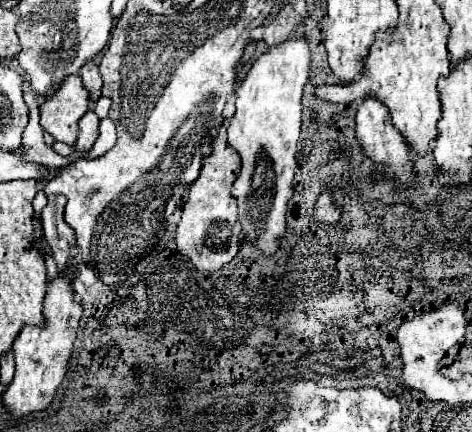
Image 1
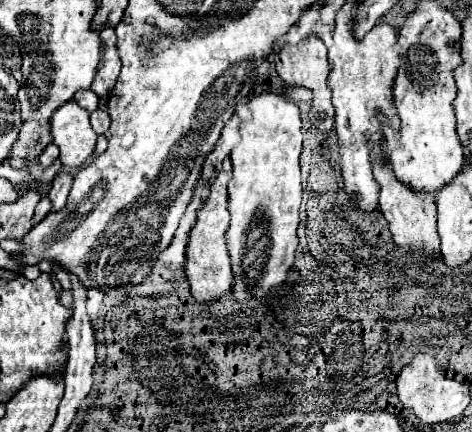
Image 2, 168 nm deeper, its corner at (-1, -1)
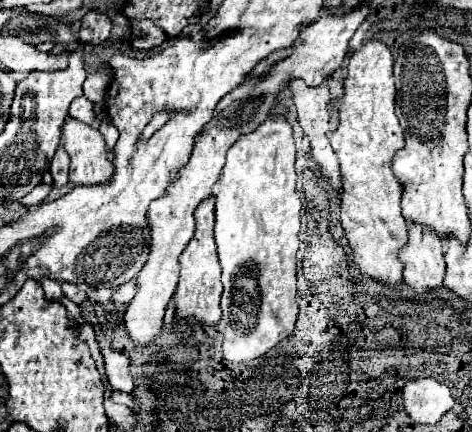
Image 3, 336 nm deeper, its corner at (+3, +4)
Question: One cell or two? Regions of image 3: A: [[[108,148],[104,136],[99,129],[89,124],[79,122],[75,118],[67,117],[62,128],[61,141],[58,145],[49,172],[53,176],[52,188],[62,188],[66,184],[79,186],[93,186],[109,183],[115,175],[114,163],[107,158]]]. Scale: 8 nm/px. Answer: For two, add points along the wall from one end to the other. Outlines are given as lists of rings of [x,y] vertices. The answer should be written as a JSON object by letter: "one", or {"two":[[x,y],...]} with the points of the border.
{"A":{"two":[[60,145],[69,157],[67,177],[70,183]]}}

